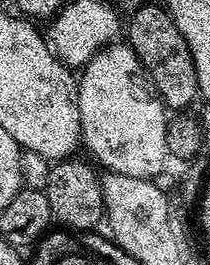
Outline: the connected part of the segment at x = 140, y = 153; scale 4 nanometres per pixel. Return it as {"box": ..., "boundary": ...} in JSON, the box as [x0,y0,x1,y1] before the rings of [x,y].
{"box":[78,42,168,179],"boundary":[[[124,42],[106,45],[83,67],[78,81],[82,138],[85,148],[87,147],[95,157],[92,158],[109,172],[153,179],[153,176],[164,169],[167,146],[162,136],[164,131],[162,126],[168,120],[168,112],[162,101],[151,90],[149,79],[138,55]]]}

